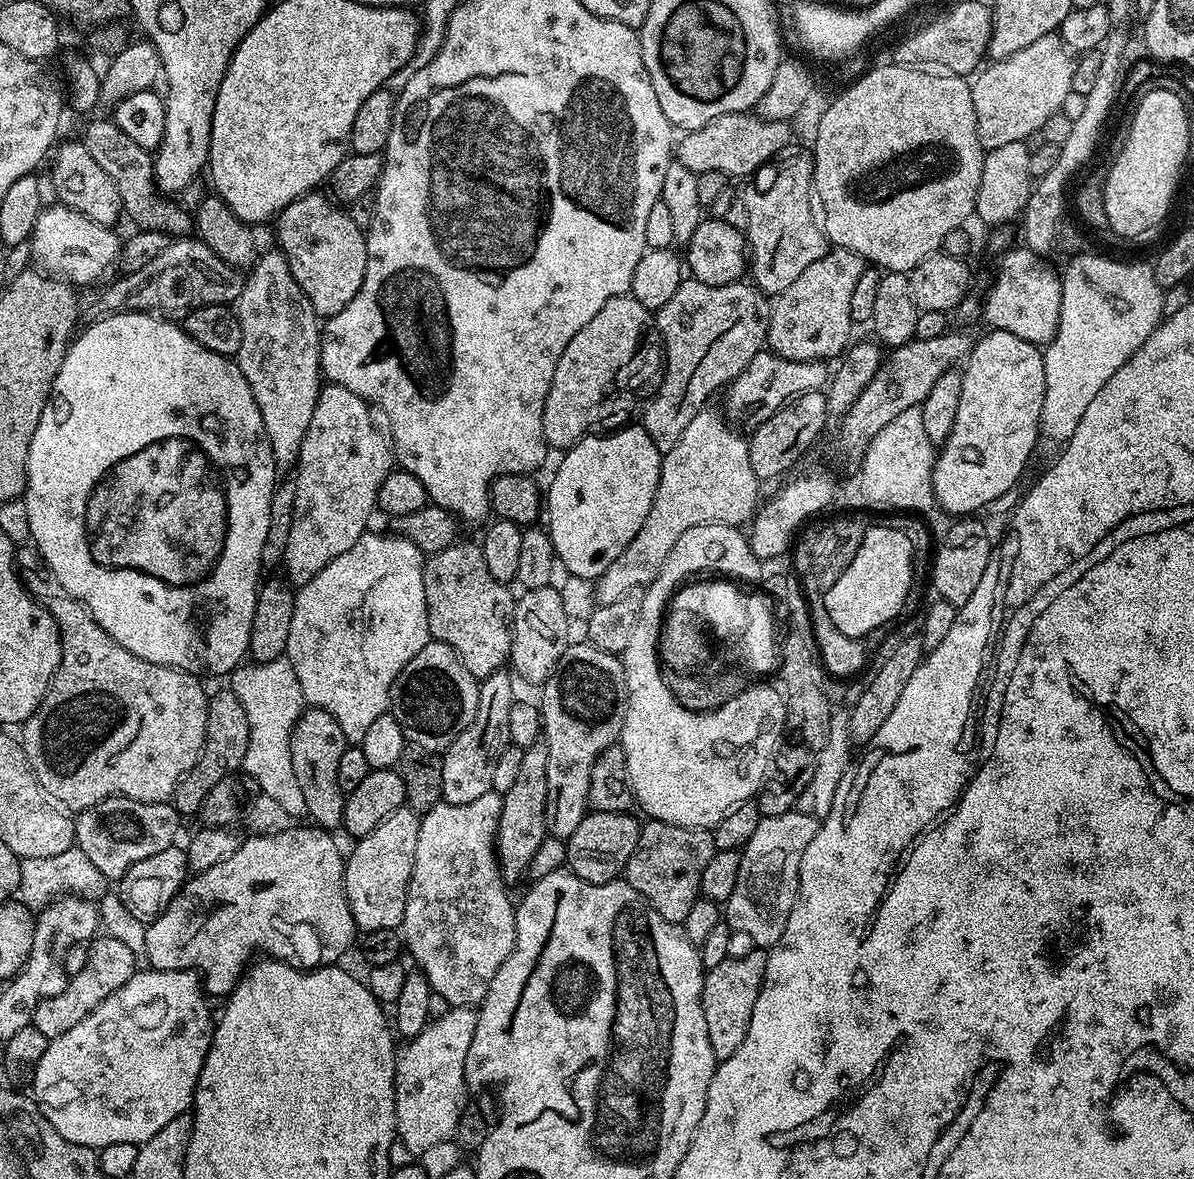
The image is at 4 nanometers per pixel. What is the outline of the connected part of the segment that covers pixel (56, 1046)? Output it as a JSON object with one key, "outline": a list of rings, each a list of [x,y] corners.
{"outline":[[[137,970],[110,998],[98,1002],[78,1026],[70,1026],[66,1034],[49,1039],[46,1054],[42,1054],[42,1062],[30,1077],[31,1099],[66,1142],[97,1150],[114,1146],[114,1142],[144,1144],[166,1122],[193,1107],[214,1027],[214,1012],[212,1016],[207,1002],[201,977],[193,971]]]}

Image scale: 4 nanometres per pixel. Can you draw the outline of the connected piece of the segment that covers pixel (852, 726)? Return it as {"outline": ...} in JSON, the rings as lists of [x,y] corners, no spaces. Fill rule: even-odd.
{"outline":[[[920,634],[896,636],[874,652],[874,660],[877,660],[880,665],[877,666],[876,673],[869,678],[864,693],[856,700],[856,705],[850,708],[848,731],[851,732],[853,741],[871,742],[874,734],[882,730],[882,722],[886,722],[886,718],[890,718],[890,713],[894,711],[894,706],[898,706],[898,698],[902,698],[902,690],[906,690],[906,682],[910,682],[914,670],[925,655],[924,637]]]}

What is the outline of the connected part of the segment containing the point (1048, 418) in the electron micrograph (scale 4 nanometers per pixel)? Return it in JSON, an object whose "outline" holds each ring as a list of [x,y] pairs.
{"outline":[[[1092,255],[1073,256],[1064,272],[1062,268],[1060,325],[1055,338],[1043,349],[1046,394],[1039,439],[1043,447],[1045,444],[1055,450],[1068,443],[1082,422],[1082,414],[1086,414],[1086,406],[1094,402],[1094,394],[1150,338],[1164,316],[1165,289],[1158,286],[1147,263],[1123,264],[1108,256]]]}

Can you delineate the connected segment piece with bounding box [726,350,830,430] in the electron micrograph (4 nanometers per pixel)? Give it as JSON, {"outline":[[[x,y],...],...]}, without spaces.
{"outline":[[[761,350],[754,354],[754,358],[750,358],[746,370],[742,370],[742,374],[738,374],[735,380],[727,385],[727,419],[740,430],[762,426],[762,422],[766,422],[770,414],[777,412],[792,397],[799,396],[802,392],[821,391],[830,379],[828,367],[829,365],[822,360],[791,360],[782,358],[777,352]]]}

